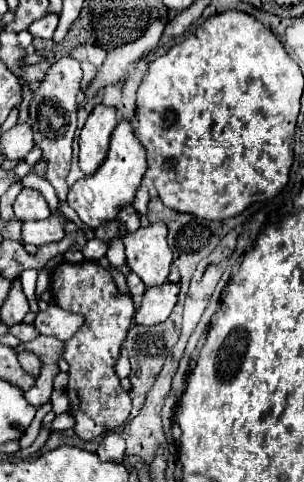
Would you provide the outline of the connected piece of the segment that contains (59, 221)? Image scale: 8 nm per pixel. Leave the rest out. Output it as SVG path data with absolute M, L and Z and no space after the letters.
M53 211L43 221L25 221L21 229L21 243L41 247L45 243L61 241L65 237L67 223L71 223L71 219L61 211Z

